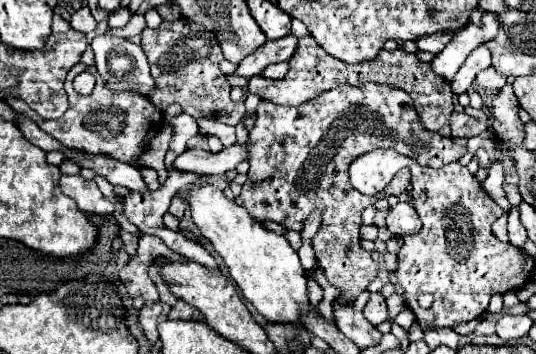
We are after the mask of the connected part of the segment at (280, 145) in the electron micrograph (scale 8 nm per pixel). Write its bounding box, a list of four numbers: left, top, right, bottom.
[236,83,466,303]

